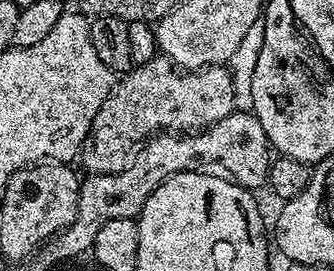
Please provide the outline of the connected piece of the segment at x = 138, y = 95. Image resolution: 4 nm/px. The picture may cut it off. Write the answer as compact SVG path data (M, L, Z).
M158 54L151 62L134 66L114 83L111 94L99 106L99 114L95 114L89 137L79 153L79 164L89 174L120 169L124 148L132 149L162 132L192 134L207 130L234 110L233 79L228 67L210 64L208 68L182 70Z

